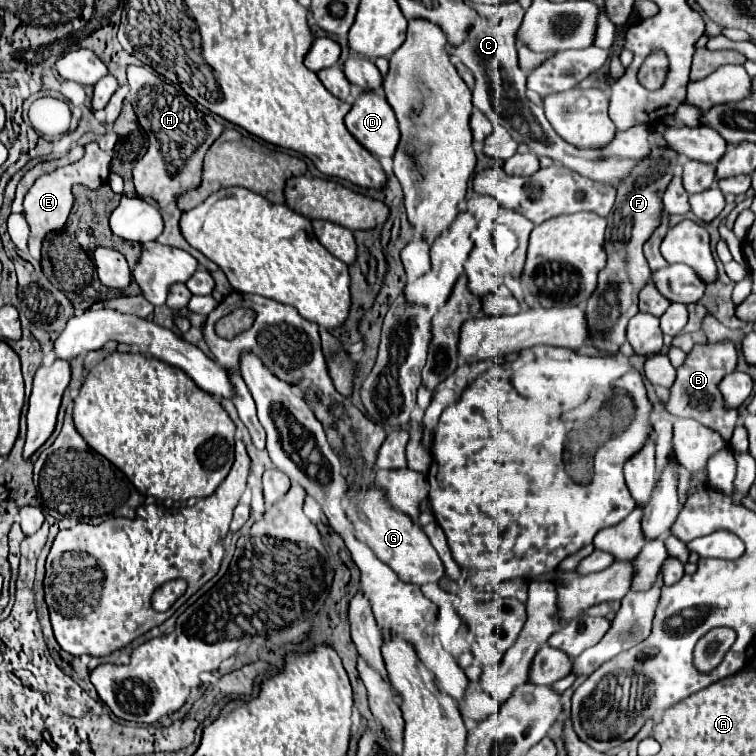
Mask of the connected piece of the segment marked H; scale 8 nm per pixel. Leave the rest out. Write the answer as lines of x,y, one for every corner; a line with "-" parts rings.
129,65
127,67
127,85
129,85
129,103
133,105
137,119
141,127
147,133
149,149
147,153
137,161
133,167
135,177
135,191
137,195
151,203
163,217
165,229
163,235
157,239
163,245
185,249
187,253
195,255
197,261
209,269
217,271
219,267
209,261
203,253
193,249
179,231
179,217
181,211
177,207
177,199
201,185
201,173
203,173
203,157
205,151
213,145
213,141
225,131
225,125
221,125
211,111
207,111
203,105
193,101
179,85
165,83
161,77
151,73
145,67

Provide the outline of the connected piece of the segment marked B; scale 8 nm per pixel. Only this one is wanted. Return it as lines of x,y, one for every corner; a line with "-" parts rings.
705,341
691,349
691,353
685,357
683,365
677,369
677,379
669,389
669,399
665,401
665,409
675,417
689,417
699,421
701,425
717,431
727,443
733,435
733,429
739,421
739,409
727,409
723,403
723,397
719,393
721,379
731,373
737,367
739,353
733,341

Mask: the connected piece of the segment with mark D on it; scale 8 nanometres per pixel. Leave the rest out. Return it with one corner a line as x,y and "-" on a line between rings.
363,91
345,117
351,135
377,159
393,157
397,149
397,119
387,99
375,91

